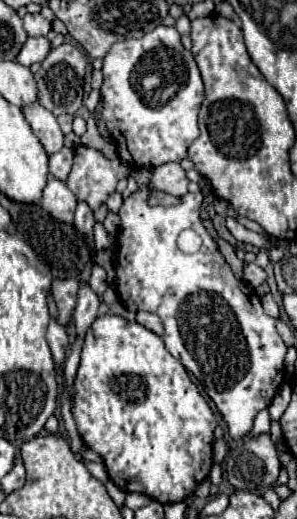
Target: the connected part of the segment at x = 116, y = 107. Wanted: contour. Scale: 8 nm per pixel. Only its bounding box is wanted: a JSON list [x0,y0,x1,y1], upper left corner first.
[103,25,203,167]

